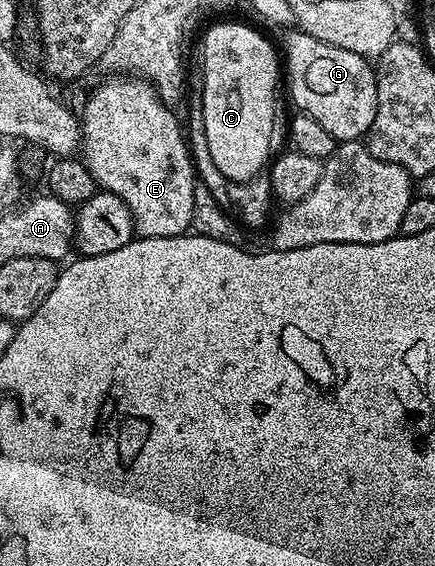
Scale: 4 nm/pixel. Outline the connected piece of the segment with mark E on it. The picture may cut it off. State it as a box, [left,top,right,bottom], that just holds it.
[79,75,195,237]

